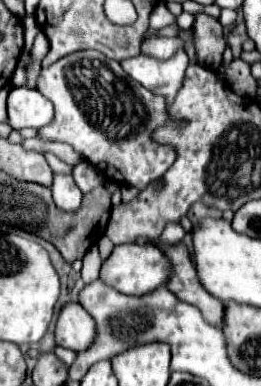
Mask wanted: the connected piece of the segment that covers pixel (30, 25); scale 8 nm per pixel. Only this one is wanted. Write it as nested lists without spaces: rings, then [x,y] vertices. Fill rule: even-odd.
[[[24,16],[22,18],[22,24],[24,24],[24,32],[26,32],[26,44],[24,44],[24,50],[32,50],[32,44],[34,44],[34,38],[36,34],[40,32],[40,26],[36,24],[34,16]]]

